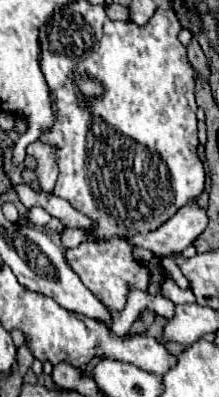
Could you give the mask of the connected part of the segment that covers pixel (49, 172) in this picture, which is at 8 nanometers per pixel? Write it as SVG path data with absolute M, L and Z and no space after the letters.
M34 142L26 150L30 156L36 158L36 172L44 192L52 192L58 180L58 164L56 164L56 146Z

